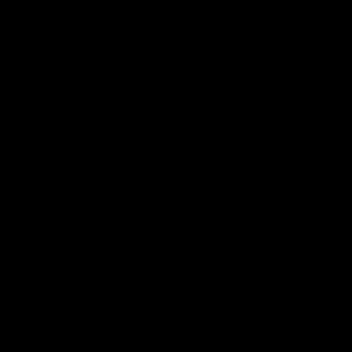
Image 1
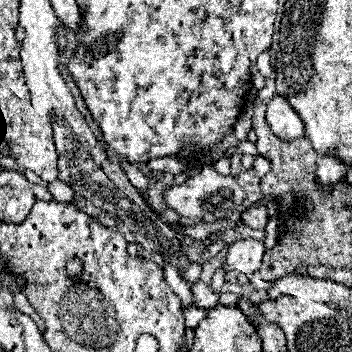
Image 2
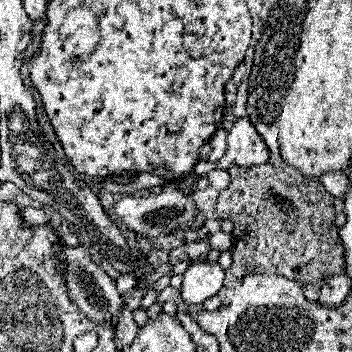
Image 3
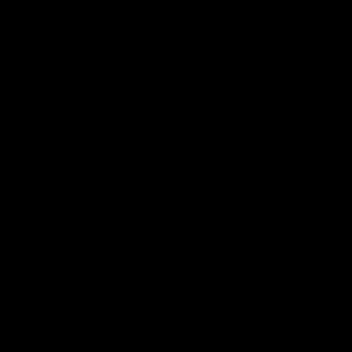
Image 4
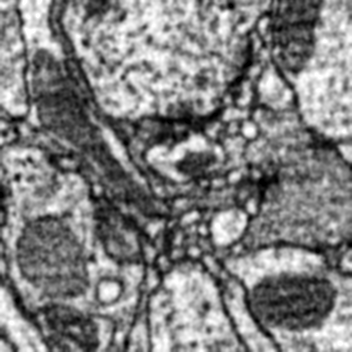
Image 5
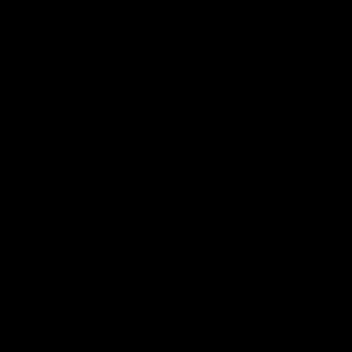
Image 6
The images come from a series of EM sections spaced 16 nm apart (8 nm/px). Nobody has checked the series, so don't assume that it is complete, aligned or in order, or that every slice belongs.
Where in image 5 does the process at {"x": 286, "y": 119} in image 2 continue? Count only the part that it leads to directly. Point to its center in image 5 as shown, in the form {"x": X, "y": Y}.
{"x": 274, "y": 94}

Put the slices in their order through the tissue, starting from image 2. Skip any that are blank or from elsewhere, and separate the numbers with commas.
2, 5, 3

